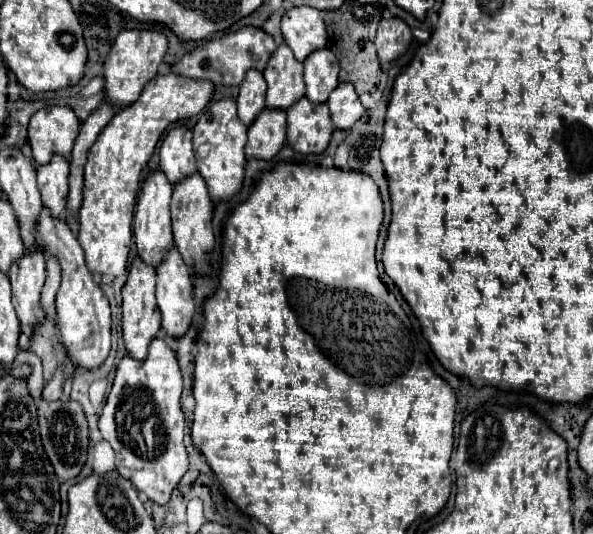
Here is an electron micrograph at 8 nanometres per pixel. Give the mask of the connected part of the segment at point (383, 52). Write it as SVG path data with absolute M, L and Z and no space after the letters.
M399 18L381 20L377 38L375 38L377 56L379 56L381 64L393 62L399 56L403 56L407 52L407 48L411 46L411 42L413 42L411 28L403 20L399 20Z

